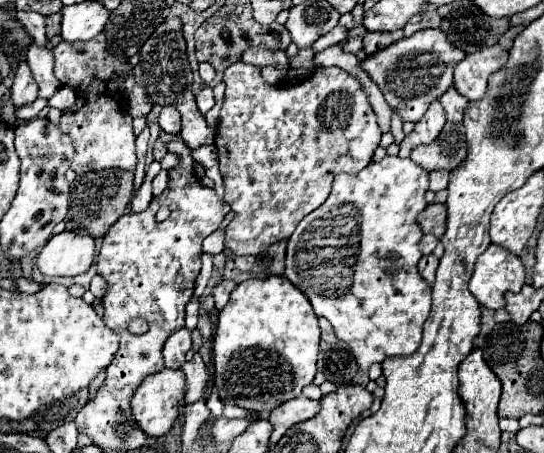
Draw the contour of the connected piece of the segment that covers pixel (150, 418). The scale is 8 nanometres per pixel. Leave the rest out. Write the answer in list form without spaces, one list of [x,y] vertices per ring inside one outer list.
[[[163,369],[161,373],[147,377],[131,399],[133,421],[137,423],[137,427],[143,433],[147,433],[149,437],[165,435],[179,415],[179,403],[183,401],[183,391],[185,391],[185,381],[183,381],[183,375],[179,371]]]

